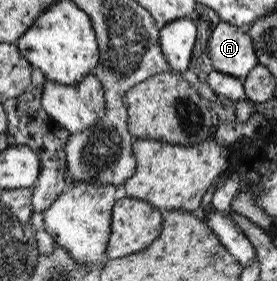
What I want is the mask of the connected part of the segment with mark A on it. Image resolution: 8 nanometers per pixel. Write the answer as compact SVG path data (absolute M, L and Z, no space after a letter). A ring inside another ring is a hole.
M224 22L217 23L212 30L207 53L214 70L237 79L243 79L257 63L252 40L244 28Z

